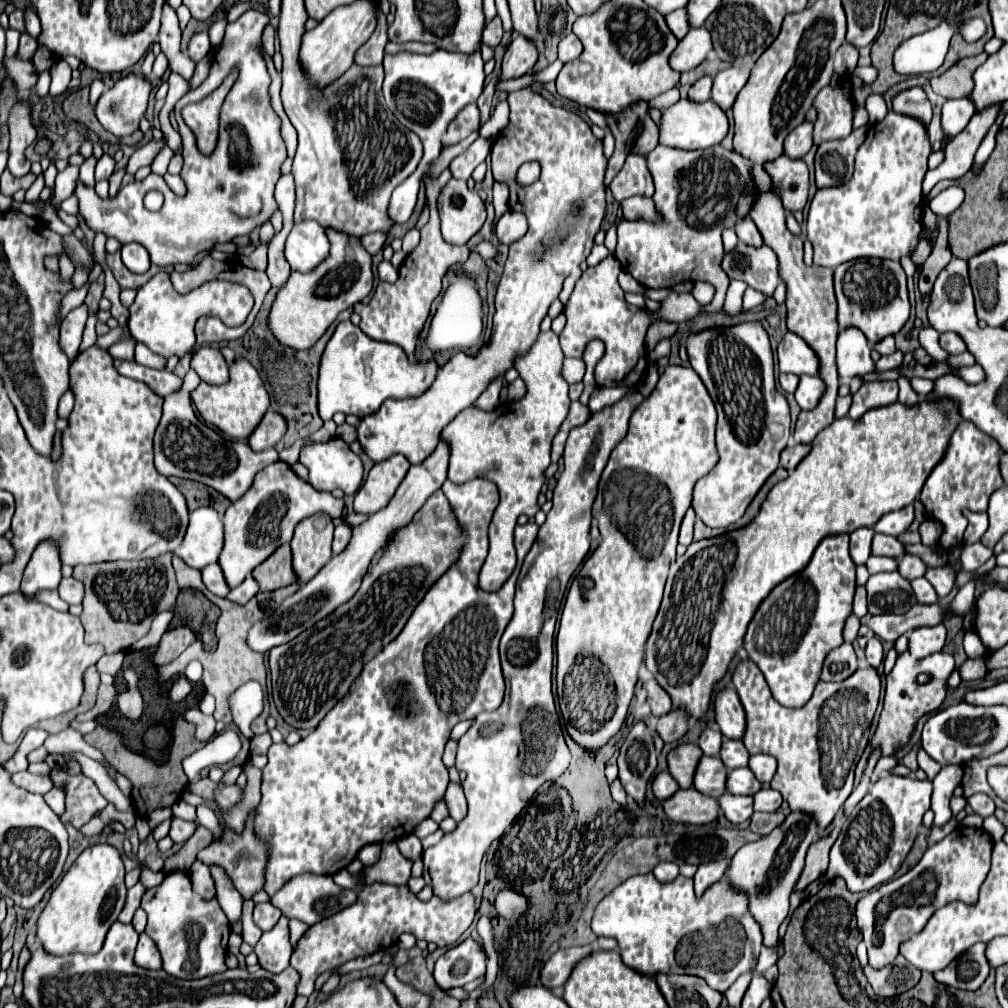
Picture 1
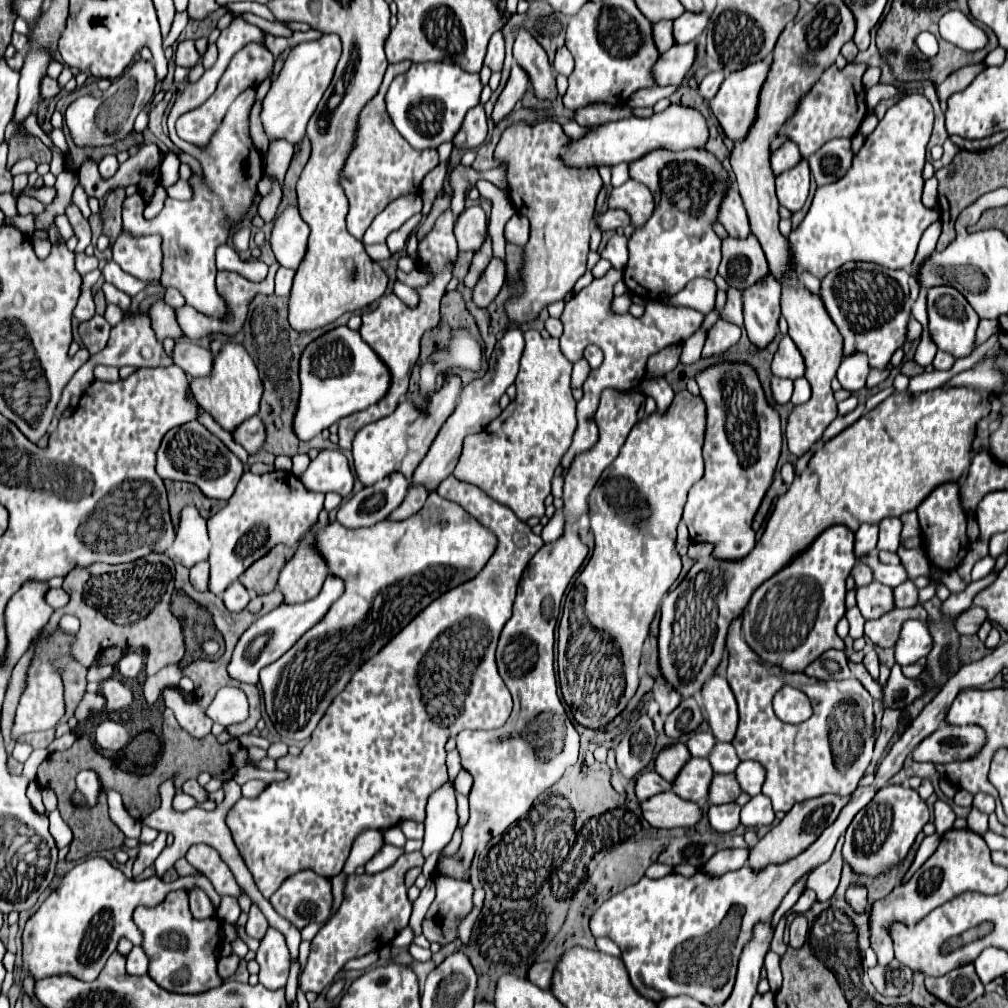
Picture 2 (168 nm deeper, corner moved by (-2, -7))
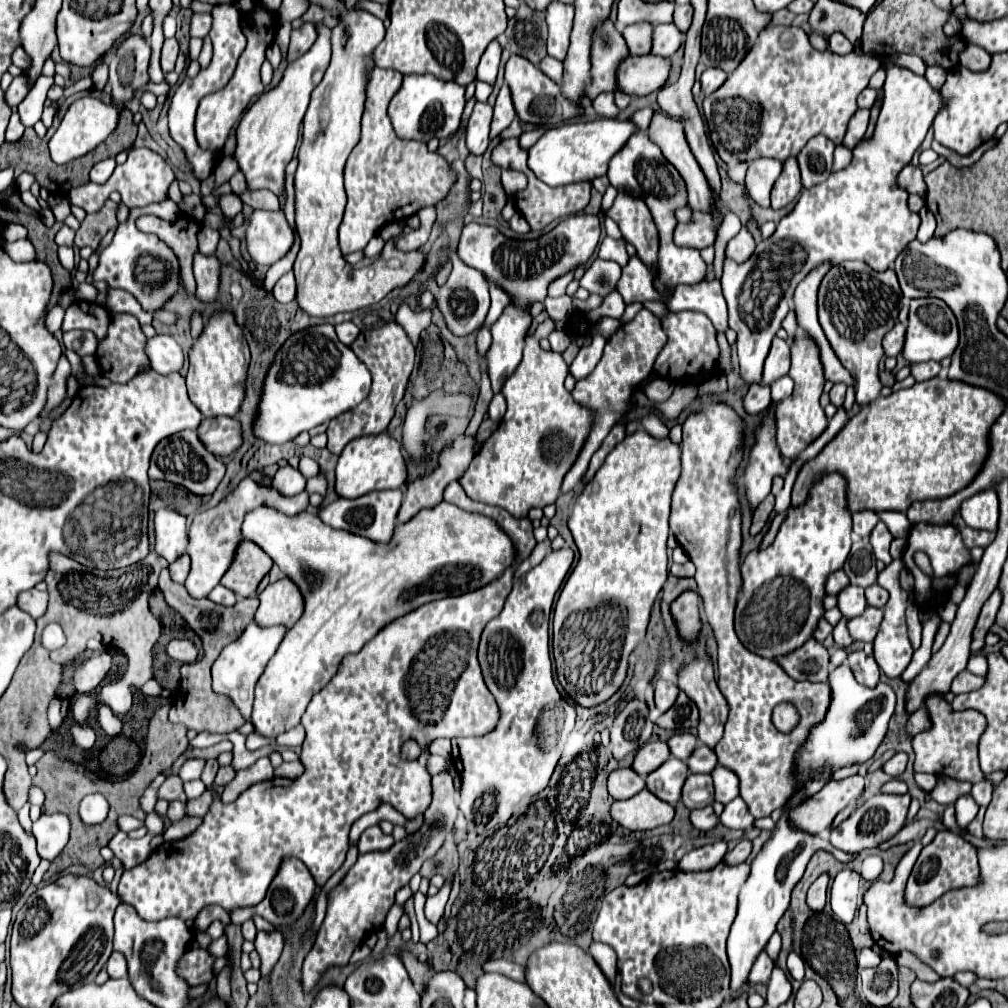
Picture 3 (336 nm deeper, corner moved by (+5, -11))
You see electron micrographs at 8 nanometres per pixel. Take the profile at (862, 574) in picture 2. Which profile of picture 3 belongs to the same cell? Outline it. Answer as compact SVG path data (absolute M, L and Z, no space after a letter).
M839 569L833 575L829 575L829 579L825 581L825 593L827 595L837 595L847 585L849 585L849 579L845 579L845 573Z

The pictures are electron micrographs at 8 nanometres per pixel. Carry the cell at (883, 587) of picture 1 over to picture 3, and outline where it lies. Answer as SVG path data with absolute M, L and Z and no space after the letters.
M845 587L839 595L837 595L837 607L841 611L841 615L845 619L853 619L857 615L861 615L861 611L865 611L867 603L865 603L865 593L861 587Z

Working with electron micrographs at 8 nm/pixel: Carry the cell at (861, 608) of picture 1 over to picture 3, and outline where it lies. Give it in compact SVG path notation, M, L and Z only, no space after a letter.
M841 619L841 621L835 625L835 629L833 629L833 641L835 641L839 647L843 647L843 649L847 649L847 647L853 643L853 639L851 639L845 623L847 623L847 619Z

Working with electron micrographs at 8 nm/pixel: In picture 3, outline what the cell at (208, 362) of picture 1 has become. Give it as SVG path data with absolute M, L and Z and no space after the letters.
M155 335L145 343L145 355L157 373L173 373L183 367L183 351L169 335Z

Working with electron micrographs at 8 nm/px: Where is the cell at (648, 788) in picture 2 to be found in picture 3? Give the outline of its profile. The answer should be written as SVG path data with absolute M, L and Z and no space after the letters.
M619 767L607 777L607 791L613 799L629 799L645 789L645 779L629 767Z

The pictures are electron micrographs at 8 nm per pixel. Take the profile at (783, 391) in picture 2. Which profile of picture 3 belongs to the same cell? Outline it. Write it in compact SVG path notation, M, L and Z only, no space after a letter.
M751 385L743 397L743 409L749 415L759 415L761 411L767 409L769 403L771 403L771 395L767 385Z

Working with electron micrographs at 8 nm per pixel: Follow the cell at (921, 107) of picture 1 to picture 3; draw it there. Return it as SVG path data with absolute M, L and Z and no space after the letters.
M865 87L865 89L861 91L859 99L857 99L857 105L859 105L861 109L871 109L875 99L877 99L877 93L875 93L871 87Z

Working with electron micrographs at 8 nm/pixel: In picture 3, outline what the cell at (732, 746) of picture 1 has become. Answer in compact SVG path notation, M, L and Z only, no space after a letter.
M699 745L687 759L687 767L691 773L711 773L717 765L717 757L713 755L713 749Z

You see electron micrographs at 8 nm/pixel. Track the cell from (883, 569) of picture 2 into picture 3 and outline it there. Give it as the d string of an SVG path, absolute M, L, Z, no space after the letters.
M855 543L855 547L851 549L851 555L843 565L843 571L847 573L849 583L857 587L869 587L877 579L877 569L873 565L871 551L865 549L863 543Z

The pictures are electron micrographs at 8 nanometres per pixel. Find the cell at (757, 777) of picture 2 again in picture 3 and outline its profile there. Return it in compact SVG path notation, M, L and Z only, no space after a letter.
M717 765L713 771L711 771L711 777L713 777L713 787L715 787L715 801L717 803L729 803L737 797L737 775L733 775L727 767L721 767Z

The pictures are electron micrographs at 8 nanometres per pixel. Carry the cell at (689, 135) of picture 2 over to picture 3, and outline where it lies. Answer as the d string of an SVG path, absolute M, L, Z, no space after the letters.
M597 119L593 123L563 123L547 129L537 139L537 143L529 147L527 165L537 179L551 187L593 181L595 177L605 175L609 159L623 147L623 143L629 139L629 135L633 135L633 131L637 131L633 123L615 119Z

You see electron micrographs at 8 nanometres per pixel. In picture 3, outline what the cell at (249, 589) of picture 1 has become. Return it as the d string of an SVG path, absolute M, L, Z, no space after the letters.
M217 585L211 593L209 593L209 599L219 603L219 605L233 605L237 599L235 599L235 593L223 585Z

